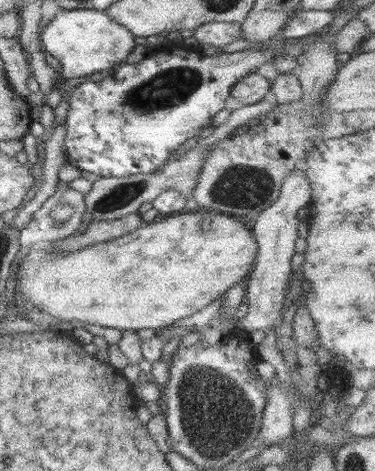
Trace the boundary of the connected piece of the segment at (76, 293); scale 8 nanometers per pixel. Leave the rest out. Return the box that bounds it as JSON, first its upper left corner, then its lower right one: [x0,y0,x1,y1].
[17,210,257,332]

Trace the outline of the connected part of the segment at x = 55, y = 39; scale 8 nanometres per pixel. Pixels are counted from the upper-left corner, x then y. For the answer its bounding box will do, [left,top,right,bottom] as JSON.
[40,8,136,79]

